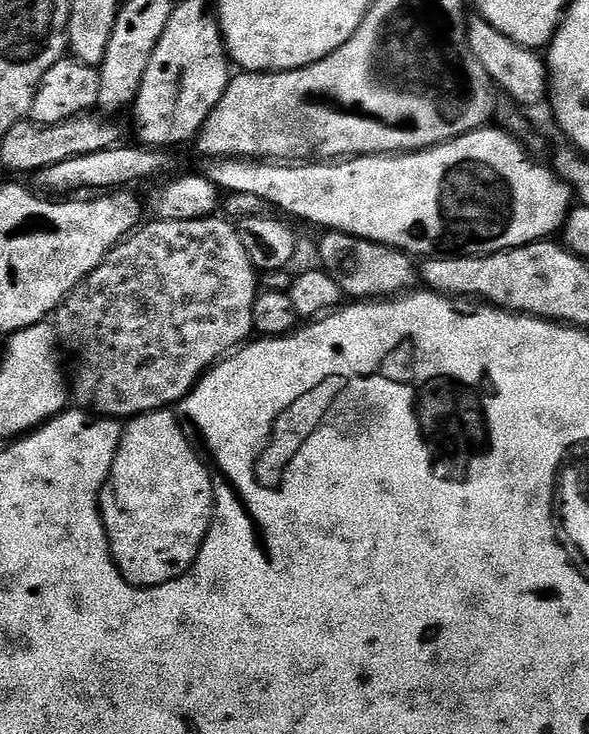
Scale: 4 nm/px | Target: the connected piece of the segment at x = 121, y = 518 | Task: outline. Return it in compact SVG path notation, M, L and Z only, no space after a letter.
M161 410L159 412L143 412L140 416L131 417L123 425L120 434L120 445L114 458L114 466L106 478L106 482L100 491L100 517L104 523L104 529L108 535L108 545L112 551L112 560L116 563L116 569L123 574L127 584L133 584L136 588L153 588L162 586L179 576L188 575L192 564L198 558L198 550L202 550L202 542L212 525L212 518L216 511L216 499L214 498L214 486L212 485L212 475L209 474L207 466L196 447L188 435L184 433L184 426L181 417L172 410Z

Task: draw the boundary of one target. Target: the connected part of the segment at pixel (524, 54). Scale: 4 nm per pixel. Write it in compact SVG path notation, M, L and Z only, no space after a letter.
M479 14L473 15L466 24L466 48L478 58L482 70L491 78L493 85L500 88L516 104L536 104L548 94L548 65L539 51L518 46L518 42L510 42L506 34L498 34L490 22L486 22Z

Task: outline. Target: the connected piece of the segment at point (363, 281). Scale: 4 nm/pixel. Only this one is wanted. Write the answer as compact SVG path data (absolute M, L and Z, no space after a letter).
M325 231L317 246L320 255L319 267L343 290L345 297L356 302L395 298L418 284L418 264L407 252L400 252L378 242L370 242L366 238L351 236L345 232Z

